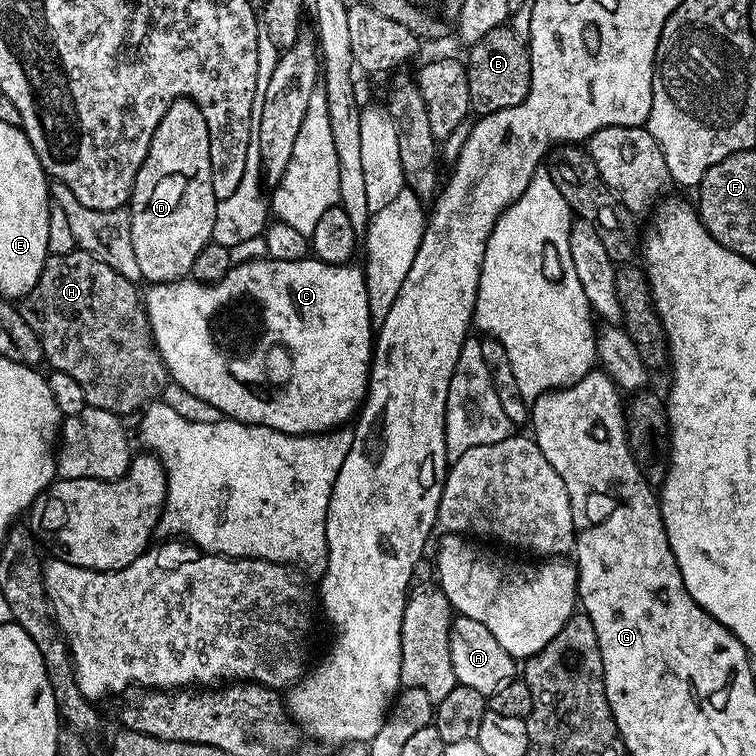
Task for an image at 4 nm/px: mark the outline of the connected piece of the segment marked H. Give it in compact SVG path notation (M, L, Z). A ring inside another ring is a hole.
M77 250L70 254L49 256L48 261L42 266L42 274L38 278L34 290L27 292L18 304L22 318L26 318L26 322L30 322L30 330L34 330L34 334L38 334L38 342L44 351L44 360L47 363L52 363L51 367L55 371L70 374L70 378L74 378L74 382L78 382L78 386L82 386L82 394L86 394L86 402L89 406L113 412L121 418L128 418L131 412L137 411L136 413L139 413L147 408L151 401L163 393L165 384L169 383L170 380L166 366L162 362L160 352L156 349L156 343L152 337L152 327L148 324L148 312L144 308L141 289L136 289L136 286L133 281L122 278L122 274L118 274L118 270L110 270L110 266L106 266L106 262L94 258L89 252Z

